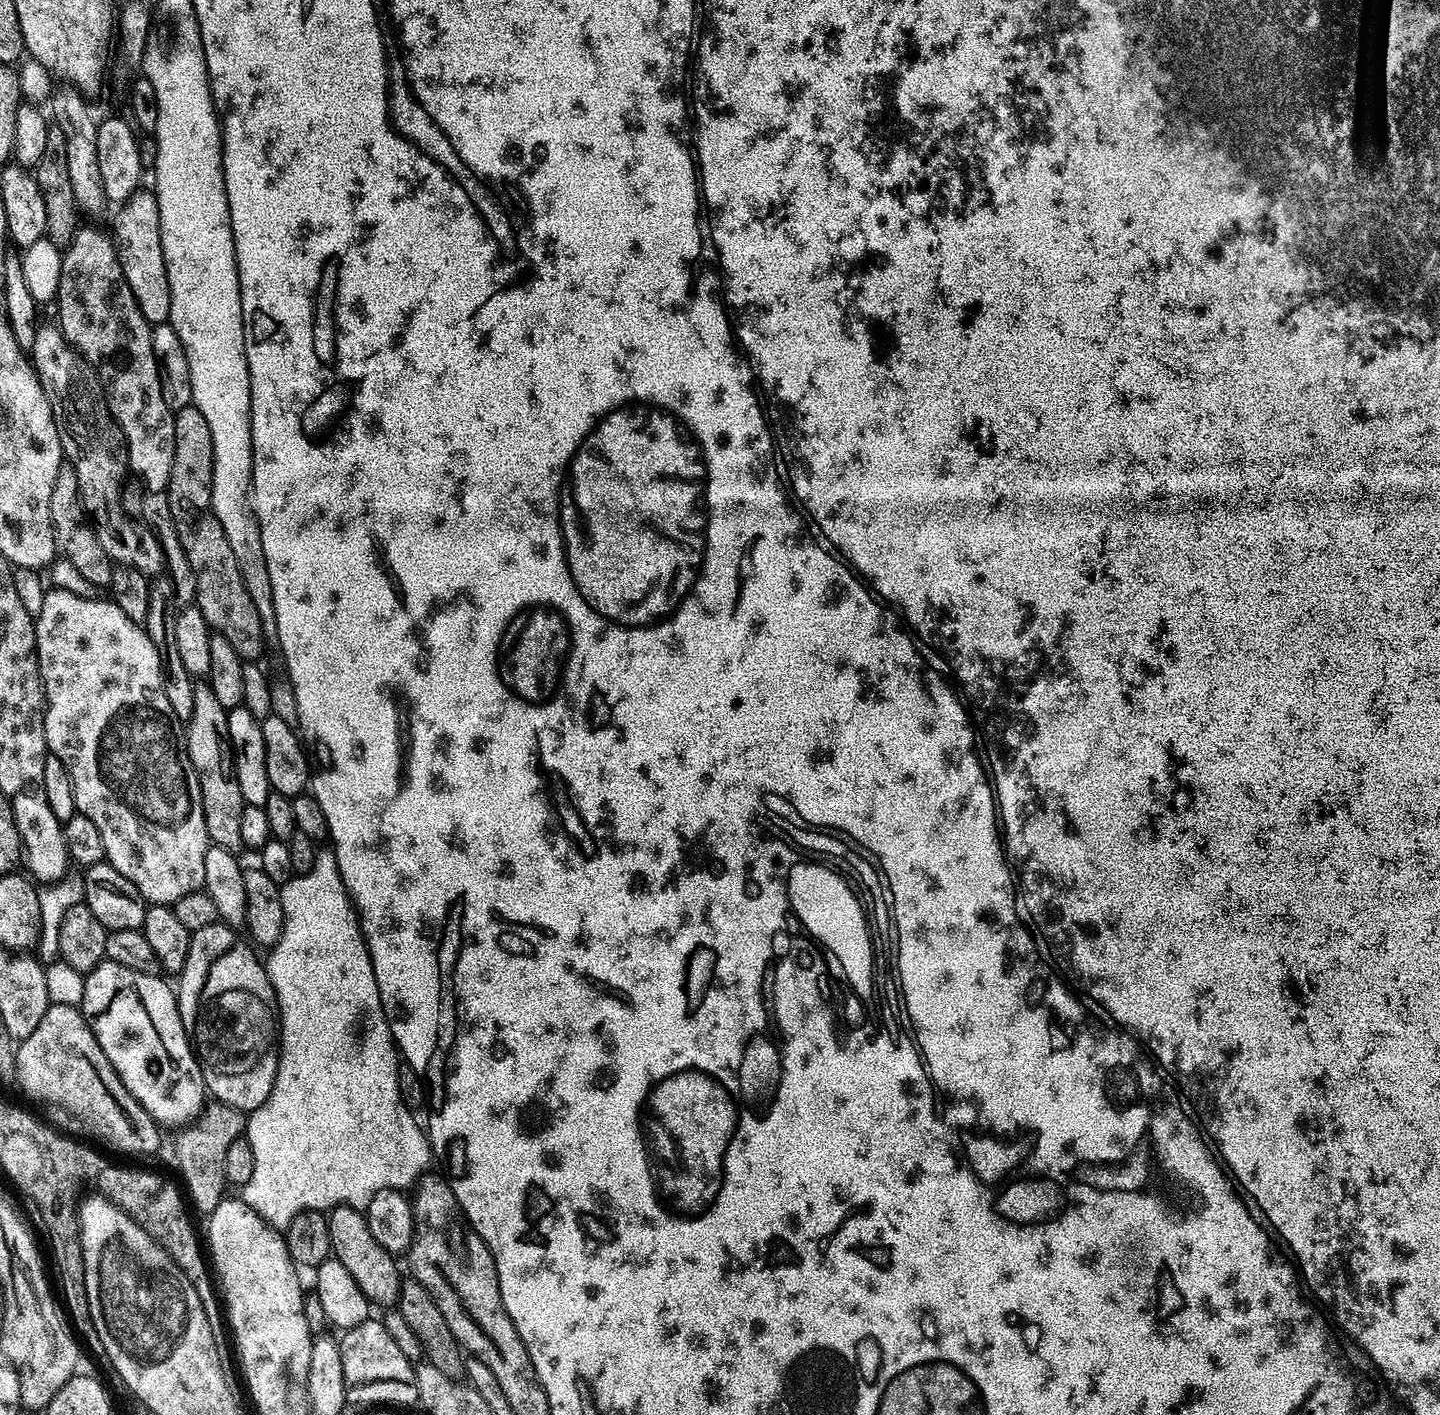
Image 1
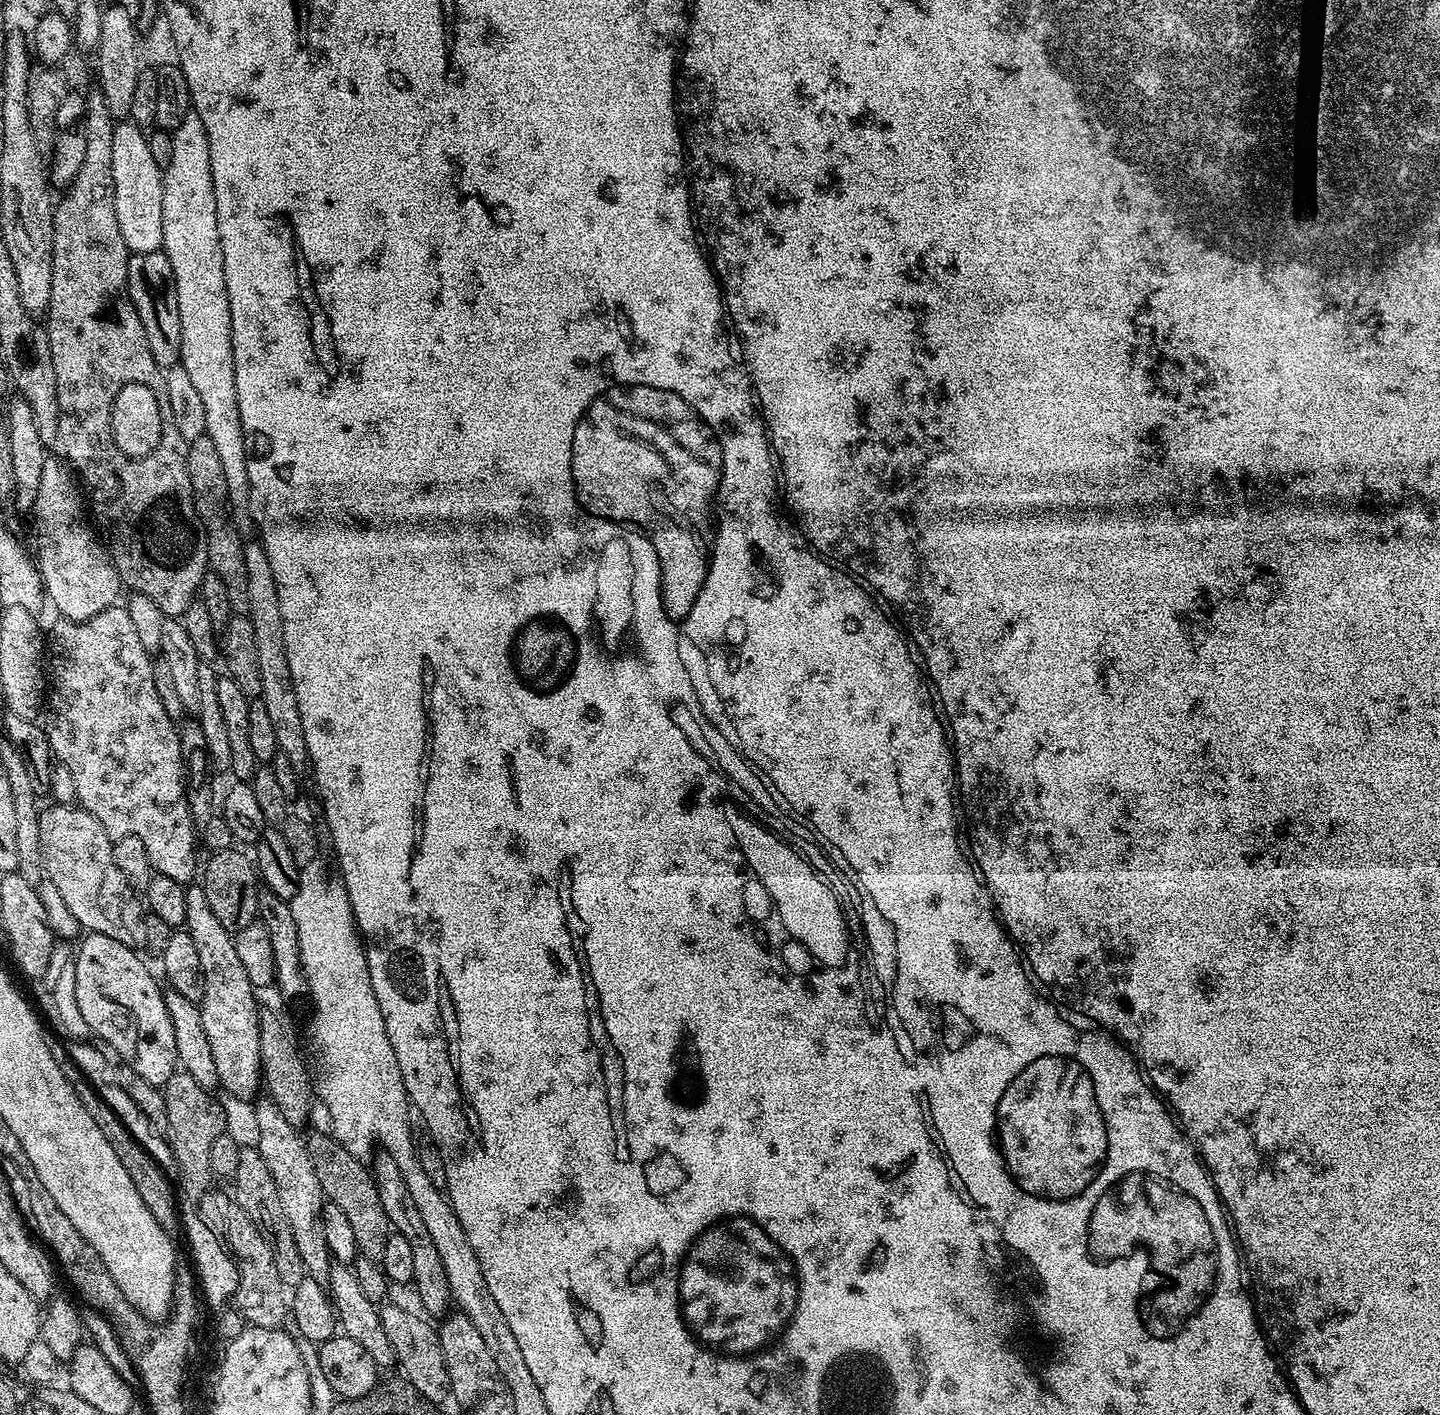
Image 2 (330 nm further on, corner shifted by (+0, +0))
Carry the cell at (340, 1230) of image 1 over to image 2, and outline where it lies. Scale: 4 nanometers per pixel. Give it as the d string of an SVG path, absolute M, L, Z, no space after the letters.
M261 1011L258 1026L260 1039L260 1074L263 1091L272 1099L274 1106L282 1110L286 1122L303 1126L308 1120L308 1111L314 1104L314 1076L308 1073L308 1064L300 1057L300 1048L288 1029L288 1024L276 1012Z

